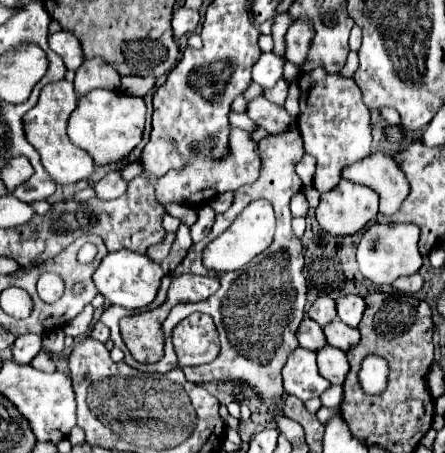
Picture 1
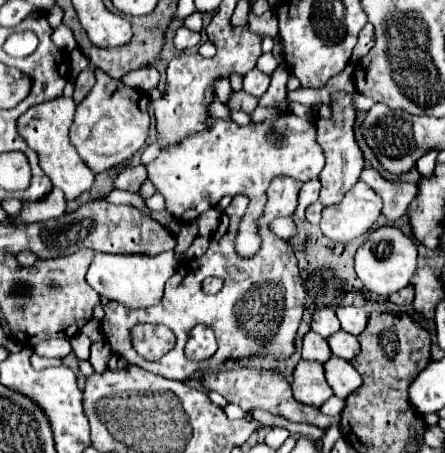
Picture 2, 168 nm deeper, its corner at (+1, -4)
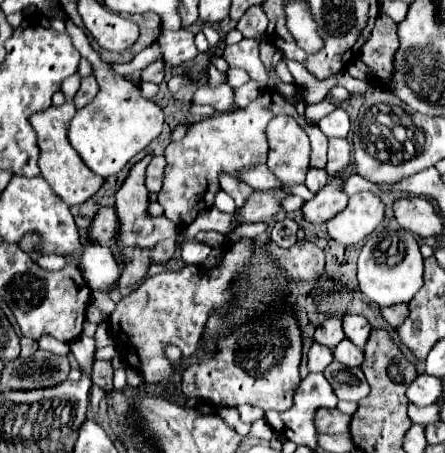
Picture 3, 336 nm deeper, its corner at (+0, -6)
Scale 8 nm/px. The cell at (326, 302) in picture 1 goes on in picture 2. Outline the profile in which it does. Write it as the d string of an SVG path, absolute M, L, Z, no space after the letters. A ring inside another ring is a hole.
M318 310L312 316L312 330L318 332L322 338L328 338L334 332L338 332L340 330L340 322L338 322L334 310Z

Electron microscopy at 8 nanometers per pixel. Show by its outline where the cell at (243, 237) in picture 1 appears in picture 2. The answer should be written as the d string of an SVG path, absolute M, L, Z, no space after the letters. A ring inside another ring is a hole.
M286 112L280 128L286 134L286 150L268 150L268 120L260 124L250 122L248 126L218 120L210 130L190 134L182 142L164 148L160 156L146 166L148 180L164 196L166 212L181 222L195 221L200 214L216 207L224 196L246 194L250 198L250 206L236 238L236 250L242 256L252 256L260 248L256 218L260 218L264 210L268 182L280 174L294 176L302 182L318 178L326 162L324 152L316 142L314 118L298 118Z

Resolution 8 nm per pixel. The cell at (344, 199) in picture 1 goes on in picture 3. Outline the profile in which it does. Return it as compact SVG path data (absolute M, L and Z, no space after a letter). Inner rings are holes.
M357 192L349 198L347 208L327 222L327 232L335 242L353 246L369 236L379 226L383 216L385 204L375 194Z

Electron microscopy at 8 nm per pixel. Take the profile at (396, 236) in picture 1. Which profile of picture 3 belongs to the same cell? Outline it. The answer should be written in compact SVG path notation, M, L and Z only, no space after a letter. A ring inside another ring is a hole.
M385 230L371 234L359 254L357 278L361 292L379 306L409 302L423 286L423 256L415 236L405 230Z

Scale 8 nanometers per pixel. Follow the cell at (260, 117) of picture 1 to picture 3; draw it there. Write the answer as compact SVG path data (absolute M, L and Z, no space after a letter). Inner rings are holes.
M223 84L217 88L211 86L201 86L195 96L193 96L195 104L209 104L219 112L229 112L233 110L233 88Z

